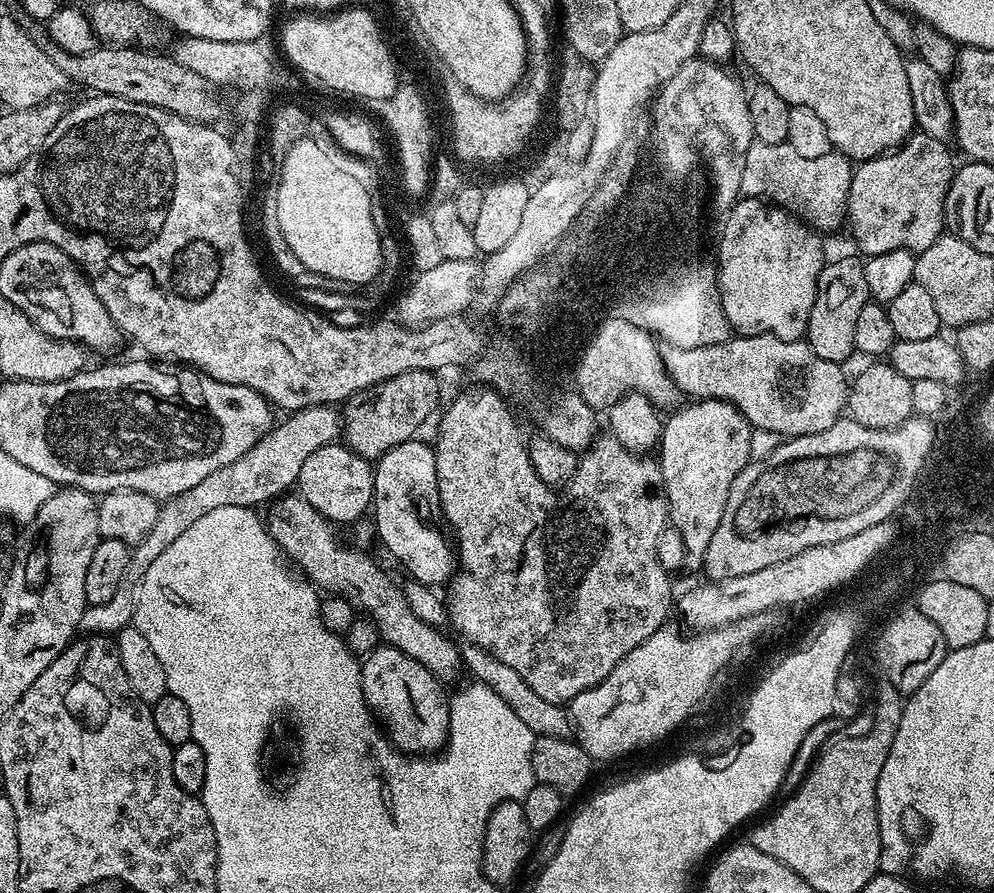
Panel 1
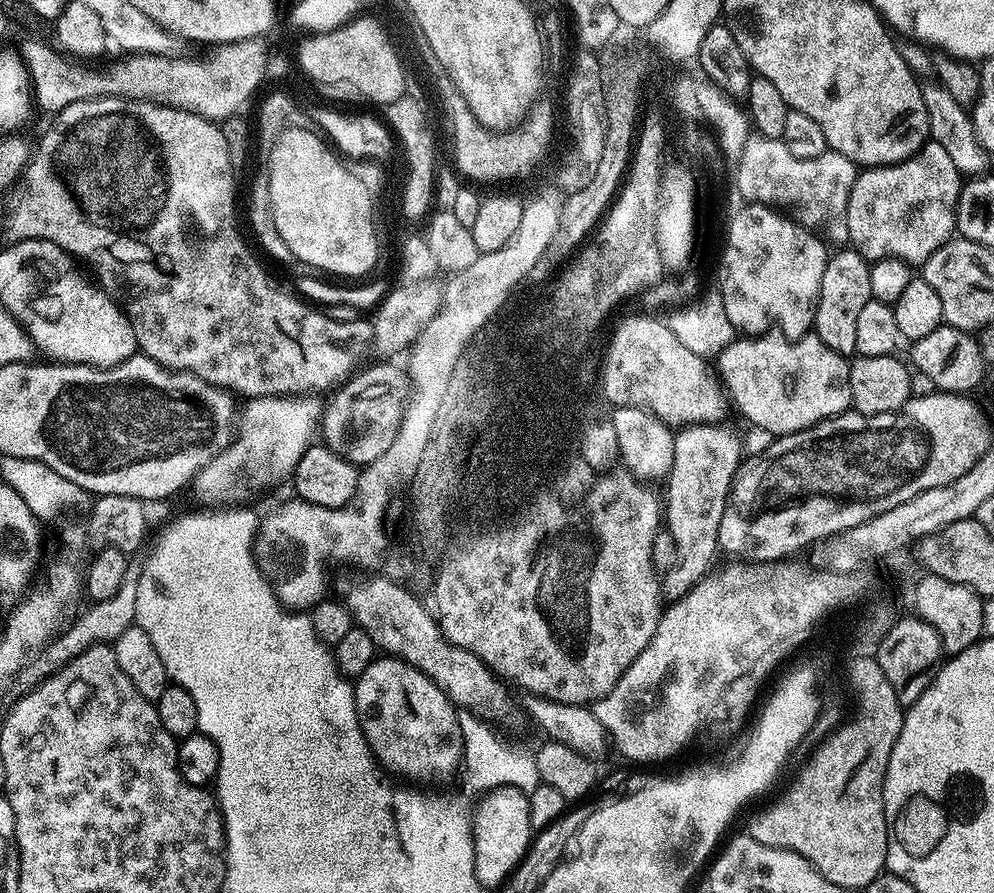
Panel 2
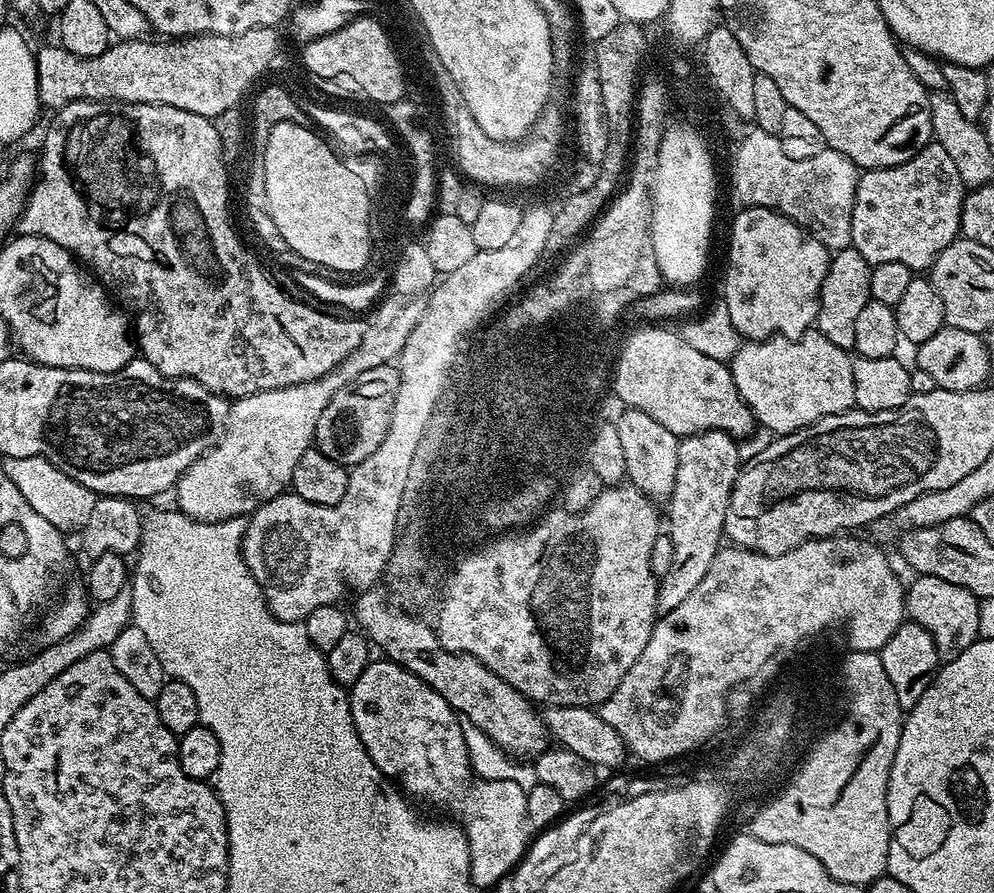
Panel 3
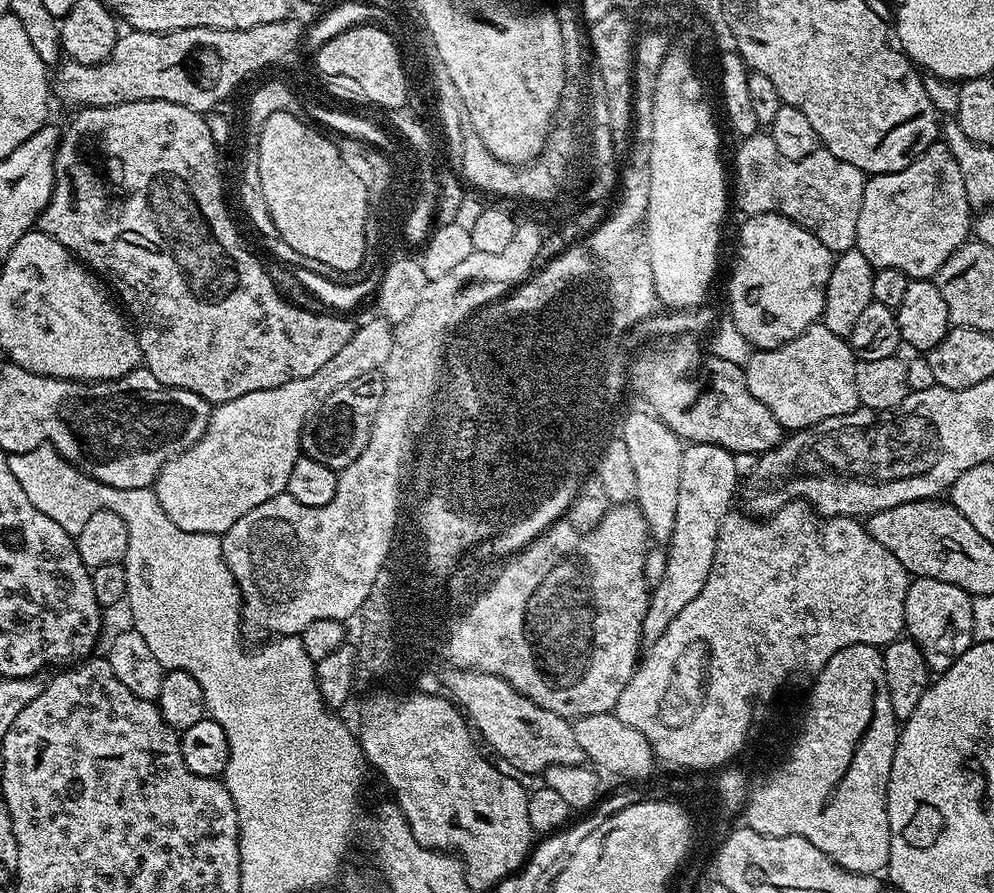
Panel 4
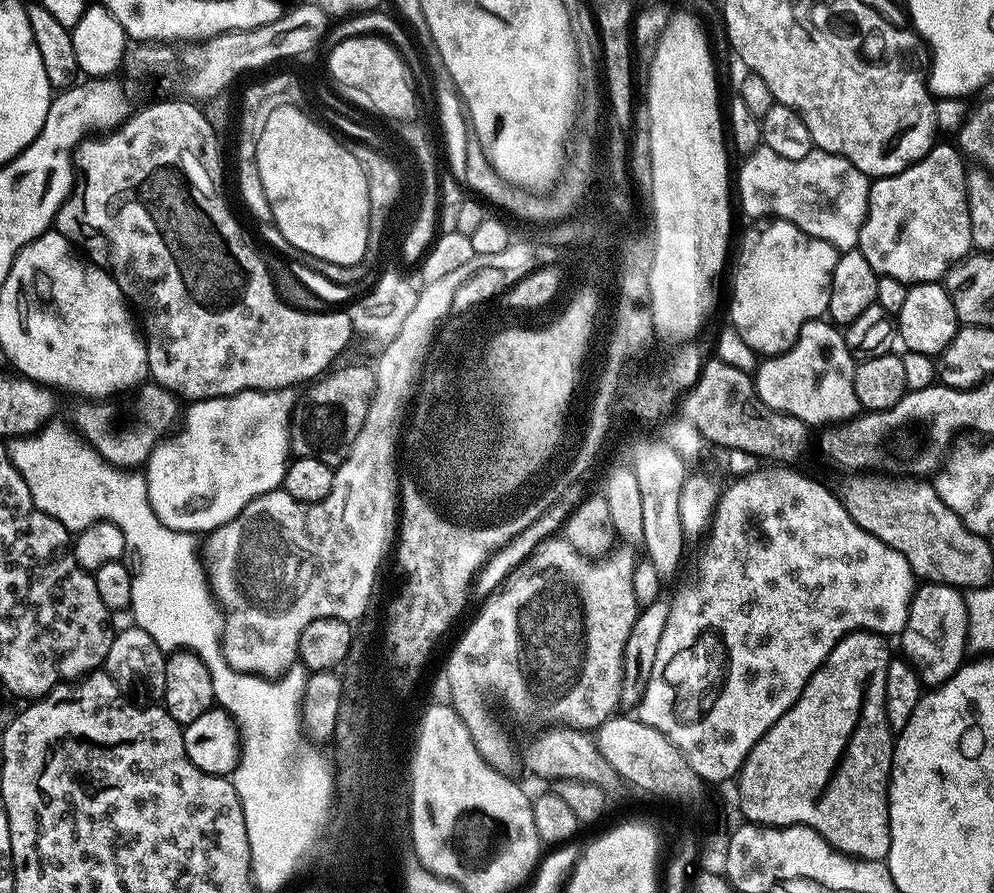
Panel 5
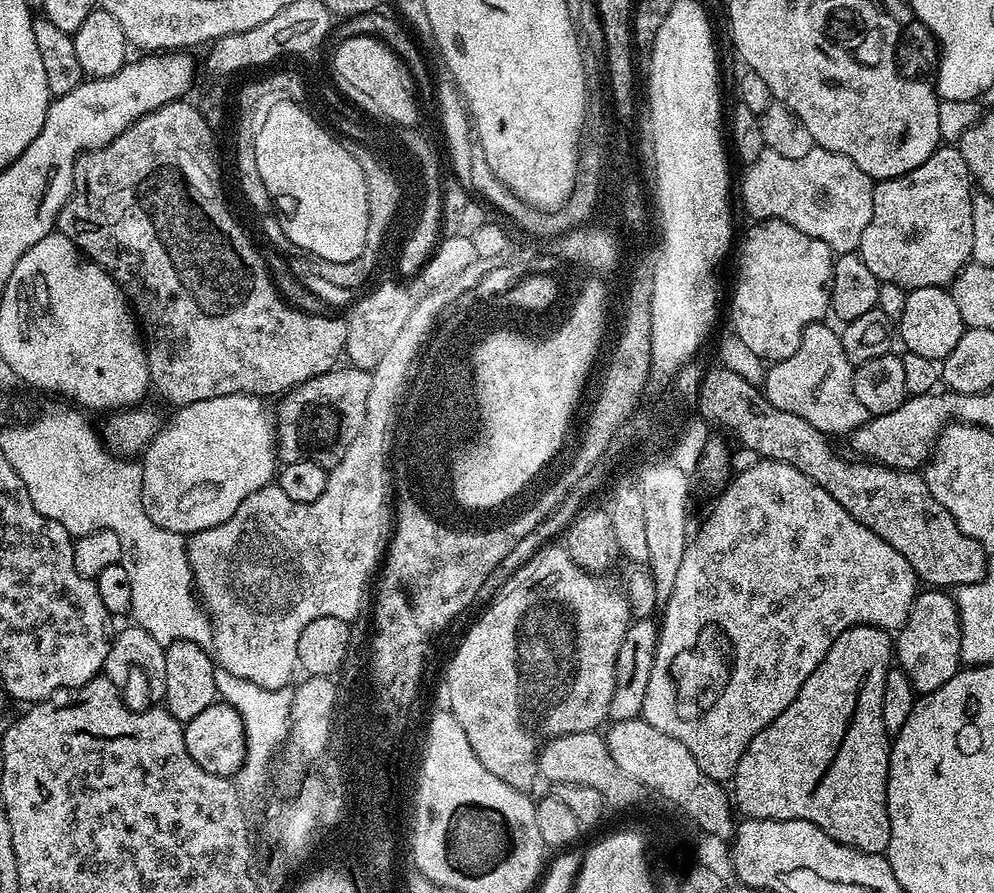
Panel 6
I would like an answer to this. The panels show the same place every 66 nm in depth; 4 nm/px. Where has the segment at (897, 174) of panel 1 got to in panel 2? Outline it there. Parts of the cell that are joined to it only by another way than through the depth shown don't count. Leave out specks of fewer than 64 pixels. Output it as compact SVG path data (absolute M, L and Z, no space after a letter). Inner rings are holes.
M925 142L910 158L897 164L881 164L879 168L864 168L857 175L850 190L846 210L846 226L851 247L863 254L865 260L875 262L893 256L907 260L913 266L923 265L956 232L956 203L960 197L962 173L956 169L950 154L940 144Z

